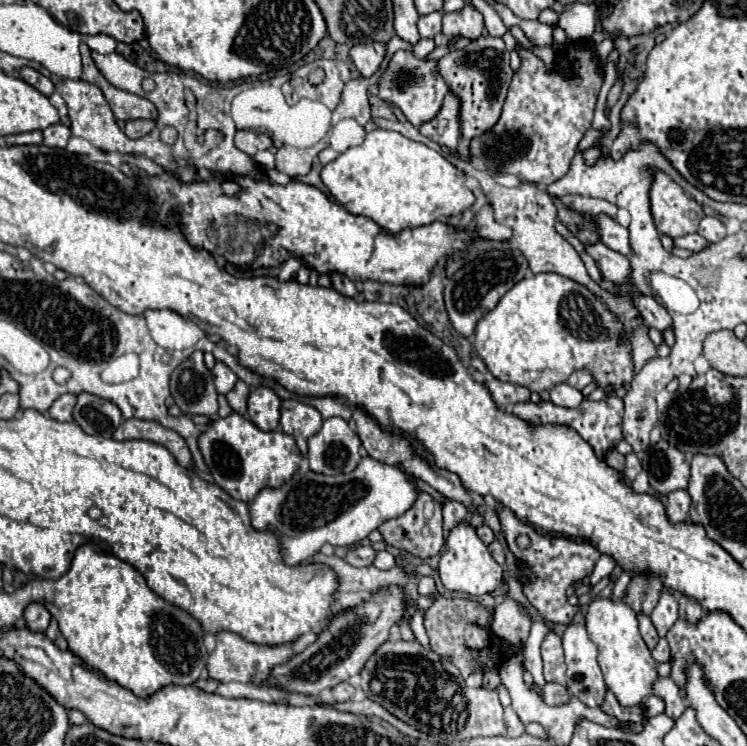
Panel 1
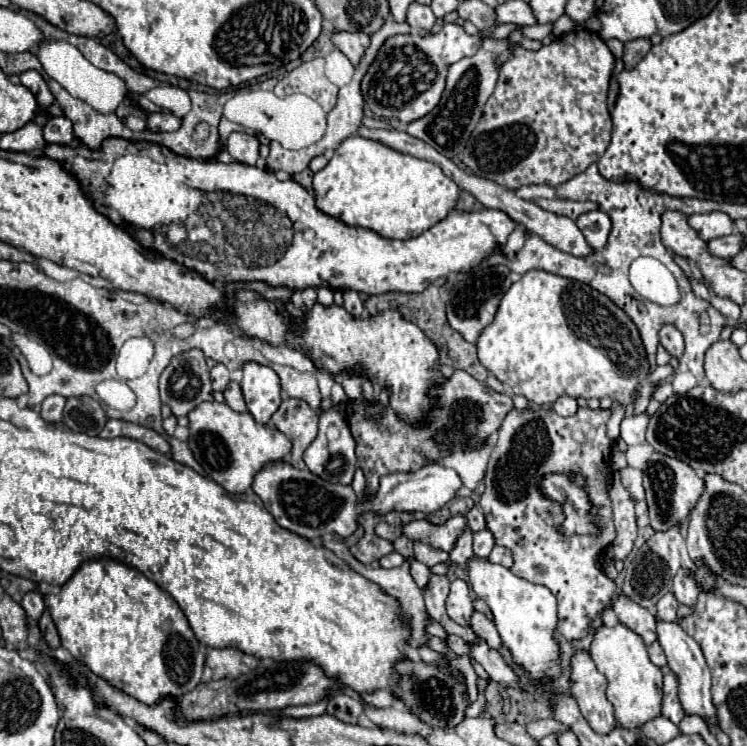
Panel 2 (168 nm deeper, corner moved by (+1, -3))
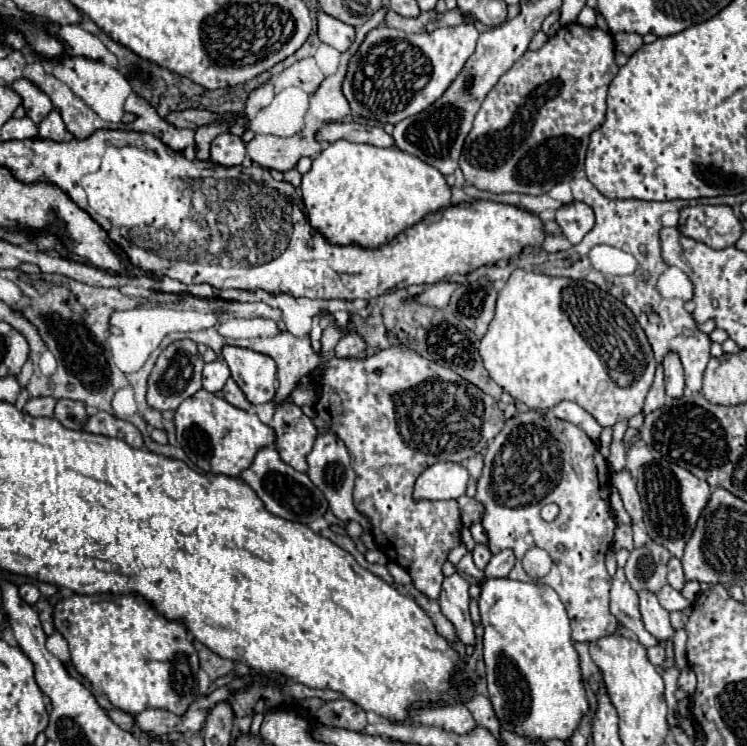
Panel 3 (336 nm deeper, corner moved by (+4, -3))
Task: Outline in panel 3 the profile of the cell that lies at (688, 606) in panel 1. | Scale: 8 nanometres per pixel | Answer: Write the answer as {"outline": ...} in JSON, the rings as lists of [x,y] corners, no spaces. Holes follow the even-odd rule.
{"outline":[[[670,558],[668,562],[668,582],[672,588],[682,590],[684,588],[684,572],[682,572],[682,562],[678,558]]]}

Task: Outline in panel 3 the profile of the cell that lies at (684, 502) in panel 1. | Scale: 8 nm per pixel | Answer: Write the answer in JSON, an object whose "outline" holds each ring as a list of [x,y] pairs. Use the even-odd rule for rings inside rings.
{"outline":[[[648,542],[644,548],[630,552],[630,558],[624,566],[626,578],[636,592],[658,592],[666,584],[668,560],[670,552],[666,548],[660,548],[660,544],[656,542]]]}

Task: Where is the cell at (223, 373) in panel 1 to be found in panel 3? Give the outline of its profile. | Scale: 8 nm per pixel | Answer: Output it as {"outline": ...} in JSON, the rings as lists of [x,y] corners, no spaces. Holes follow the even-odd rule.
{"outline":[[[214,360],[210,364],[204,364],[204,374],[202,374],[202,388],[208,392],[218,392],[230,378],[230,370],[226,362]]]}

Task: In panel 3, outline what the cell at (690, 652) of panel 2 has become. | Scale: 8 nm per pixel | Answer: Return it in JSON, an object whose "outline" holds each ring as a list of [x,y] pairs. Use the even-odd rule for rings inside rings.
{"outline":[[[640,590],[638,598],[640,598],[640,616],[642,616],[642,622],[644,622],[644,628],[652,636],[656,636],[658,640],[672,638],[674,628],[670,626],[668,612],[660,606],[656,594],[652,594],[648,590]]]}

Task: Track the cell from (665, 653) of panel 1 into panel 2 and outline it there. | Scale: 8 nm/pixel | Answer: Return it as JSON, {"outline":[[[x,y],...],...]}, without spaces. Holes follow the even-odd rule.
{"outline":[[[653,642],[653,644],[649,646],[649,658],[651,658],[651,662],[653,662],[655,666],[665,666],[665,664],[667,664],[665,652],[663,652],[663,648],[661,648],[659,642]]]}

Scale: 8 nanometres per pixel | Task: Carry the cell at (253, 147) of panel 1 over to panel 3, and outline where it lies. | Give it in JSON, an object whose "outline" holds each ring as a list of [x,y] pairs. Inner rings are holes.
{"outline":[[[224,132],[212,140],[210,146],[210,162],[218,166],[240,166],[246,156],[244,142],[238,136],[232,136],[230,132]]]}

